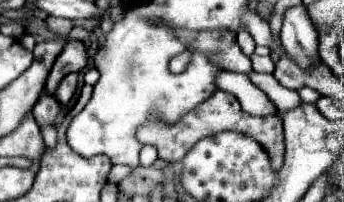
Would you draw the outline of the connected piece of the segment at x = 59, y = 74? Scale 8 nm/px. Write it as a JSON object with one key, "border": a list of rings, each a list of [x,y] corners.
{"border":[[[70,40],[66,44],[66,48],[60,52],[60,56],[56,58],[56,62],[54,62],[54,66],[46,78],[44,92],[54,96],[60,80],[70,72],[80,72],[84,66],[86,66],[86,48],[82,46],[82,42]]]}

